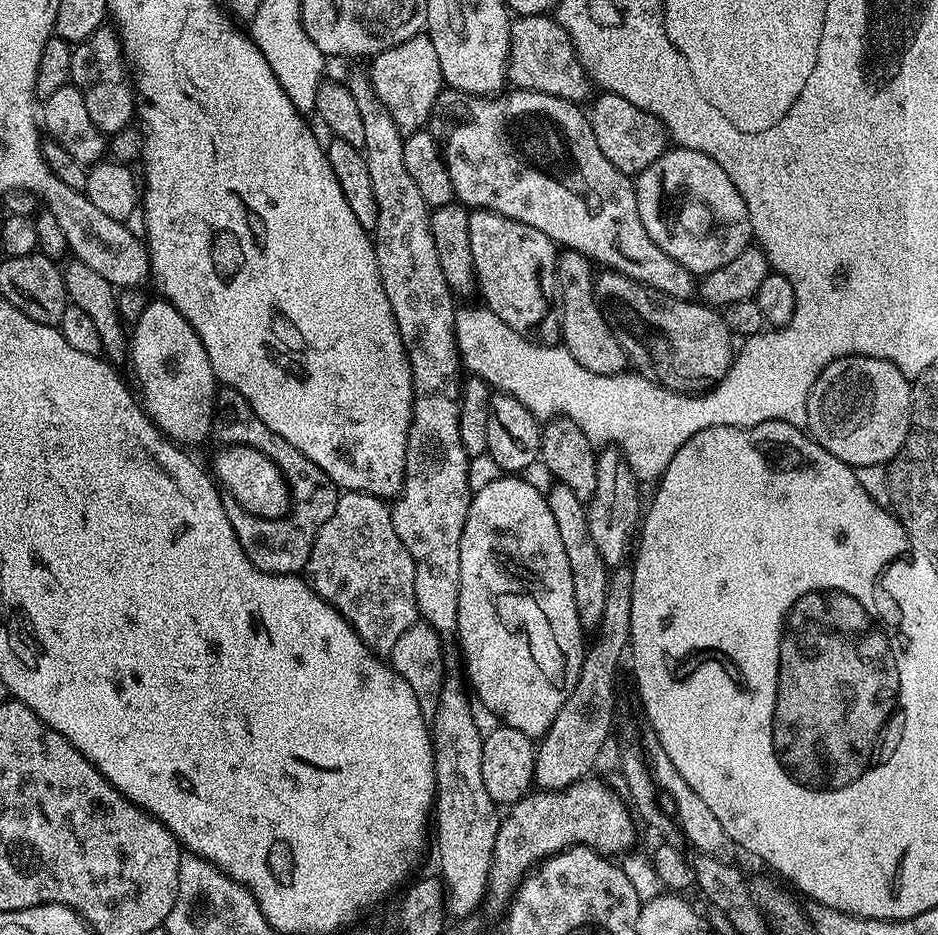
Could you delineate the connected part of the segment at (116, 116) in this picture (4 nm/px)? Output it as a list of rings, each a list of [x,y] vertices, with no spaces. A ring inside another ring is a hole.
[[[111,27],[94,30],[90,38],[73,47],[70,58],[70,83],[82,94],[82,102],[86,102],[86,114],[90,114],[90,122],[94,122],[96,129],[105,134],[125,131],[131,125],[128,123],[134,120],[134,113],[138,108],[138,97],[134,91],[125,45],[117,29]]]

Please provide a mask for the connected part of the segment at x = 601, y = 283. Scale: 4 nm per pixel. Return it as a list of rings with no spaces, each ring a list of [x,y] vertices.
[[[620,272],[603,274],[594,280],[596,303],[618,338],[627,363],[639,375],[674,392],[700,394],[728,373],[734,361],[734,340],[717,309],[695,299],[677,300]]]

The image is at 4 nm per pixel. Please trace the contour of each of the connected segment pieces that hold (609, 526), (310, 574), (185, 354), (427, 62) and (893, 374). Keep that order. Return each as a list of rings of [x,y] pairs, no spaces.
[[[604,450],[597,455],[598,486],[592,499],[587,501],[590,535],[598,546],[598,554],[602,554],[602,562],[610,570],[615,570],[629,559],[634,548],[634,537],[642,520],[642,504],[640,508],[640,488],[635,474],[624,461],[624,457],[616,450]]]
[[[341,491],[334,514],[330,514],[314,538],[306,579],[327,604],[331,604],[348,621],[362,643],[373,653],[392,653],[394,642],[398,642],[398,638],[402,638],[402,634],[406,634],[406,630],[421,619],[414,590],[415,578],[416,563],[402,538],[398,538],[398,530],[394,530],[391,507],[381,497],[372,496],[369,492]]]
[[[159,303],[150,305],[140,324],[130,328],[126,360],[132,363],[138,399],[153,424],[174,444],[200,444],[212,430],[218,381],[194,326],[174,305]]]
[[[426,34],[414,35],[398,46],[371,57],[370,64],[370,80],[376,95],[380,97],[383,107],[392,113],[401,132],[407,134],[421,131],[431,121],[434,102],[445,87],[442,66],[438,66],[438,54],[434,51],[434,42],[430,42]]]
[[[839,356],[836,360],[832,360],[826,365],[822,370],[822,374],[816,379],[814,386],[810,390],[806,428],[817,444],[821,444],[830,454],[834,454],[834,458],[846,462],[851,468],[856,469],[858,466],[888,464],[900,453],[908,437],[908,432],[912,429],[912,380],[904,376],[902,370],[898,370],[898,366],[894,366],[889,360],[883,360],[874,356]]]

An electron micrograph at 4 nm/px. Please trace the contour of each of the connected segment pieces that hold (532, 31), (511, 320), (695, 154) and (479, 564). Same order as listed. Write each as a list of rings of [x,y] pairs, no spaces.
[[[548,14],[516,16],[512,20],[508,76],[517,89],[550,94],[554,98],[573,102],[584,102],[584,99],[588,95],[591,97],[594,92],[594,85],[583,62],[580,61],[580,56],[576,53],[570,34]]]
[[[476,210],[470,215],[470,251],[474,254],[478,296],[490,311],[498,314],[506,326],[523,333],[543,322],[548,312],[548,292],[544,288],[556,288],[556,241],[514,218]]]
[[[672,146],[648,169],[639,173],[634,183],[638,214],[642,218],[642,226],[646,226],[646,234],[650,234],[650,238],[667,256],[674,258],[689,272],[707,274],[718,270],[726,266],[726,262],[734,262],[734,258],[738,258],[738,254],[742,254],[742,250],[749,247],[754,233],[746,202],[742,194],[738,194],[734,182],[726,178],[726,170],[722,170],[722,166],[714,162],[714,158],[698,150]]]
[[[501,474],[488,486],[473,491],[468,501],[466,522],[462,526],[458,566],[460,567],[460,589],[458,590],[455,635],[460,636],[460,648],[464,651],[464,664],[468,667],[468,676],[476,686],[485,706],[490,711],[504,716],[503,723],[507,727],[522,730],[533,738],[543,737],[548,727],[554,722],[558,710],[562,710],[566,698],[570,698],[578,682],[580,667],[586,655],[586,643],[584,644],[584,636],[580,633],[580,627],[582,627],[580,611],[576,609],[574,602],[574,578],[570,578],[570,561],[566,559],[566,549],[562,547],[562,537],[558,535],[554,514],[550,514],[547,495],[516,474]]]

